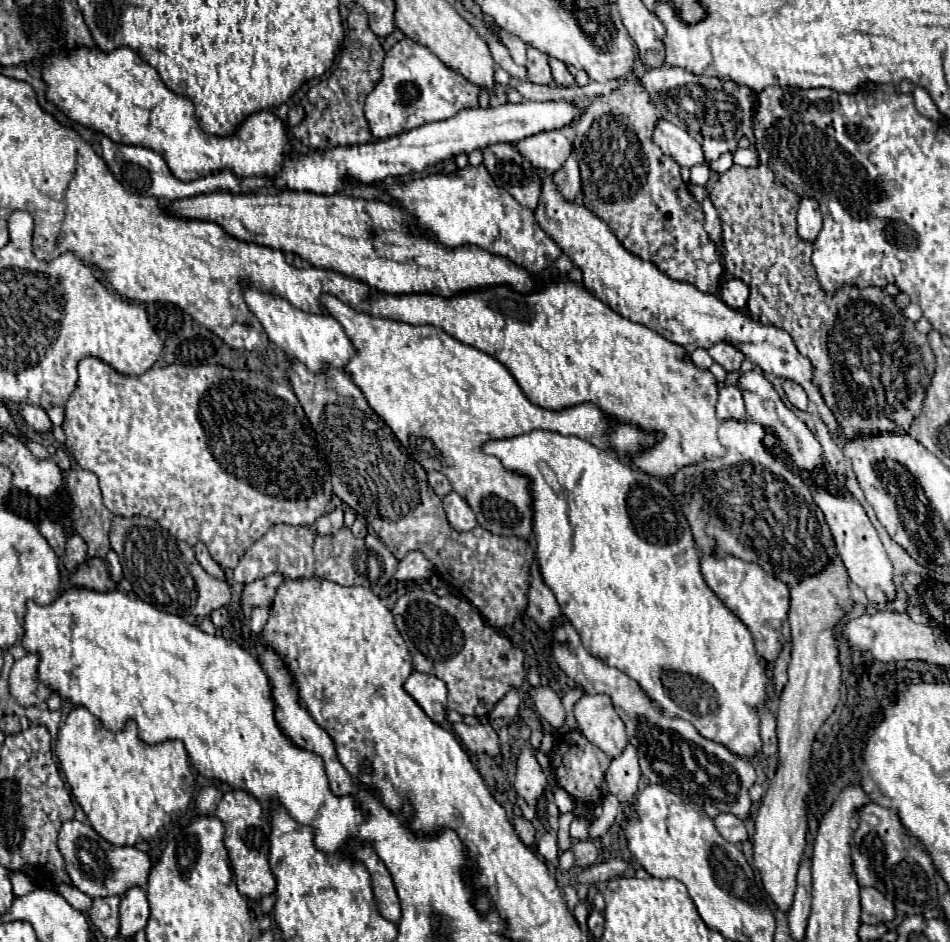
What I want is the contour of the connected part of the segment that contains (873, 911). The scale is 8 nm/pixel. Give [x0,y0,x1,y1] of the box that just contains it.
[860,887,896,925]

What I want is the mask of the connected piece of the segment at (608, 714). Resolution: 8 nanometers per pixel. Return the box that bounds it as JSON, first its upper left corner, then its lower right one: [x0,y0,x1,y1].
[574,693,628,757]

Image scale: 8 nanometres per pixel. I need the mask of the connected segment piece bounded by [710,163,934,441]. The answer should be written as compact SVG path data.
M766 163L756 167L732 165L718 177L710 191L710 199L722 219L724 267L738 279L738 275L752 275L748 281L750 317L762 325L774 325L790 333L796 349L810 359L814 373L812 381L818 385L822 399L832 409L838 421L838 437L848 441L854 437L868 437L874 433L908 433L914 417L922 413L926 399L926 385L934 375L934 353L926 335L916 329L916 323L906 319L894 297L886 295L882 287L858 289L856 285L842 285L832 295L824 293L816 279L810 261L812 241L798 237L796 211L800 197L778 185L772 169Z

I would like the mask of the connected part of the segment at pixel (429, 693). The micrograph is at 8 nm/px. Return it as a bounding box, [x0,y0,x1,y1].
[404,671,446,723]

